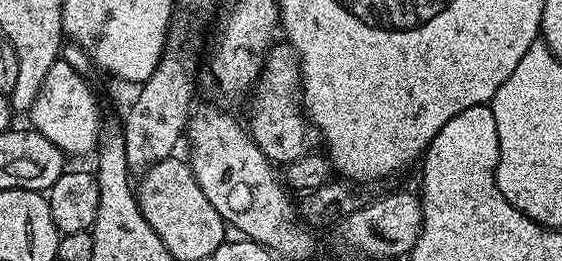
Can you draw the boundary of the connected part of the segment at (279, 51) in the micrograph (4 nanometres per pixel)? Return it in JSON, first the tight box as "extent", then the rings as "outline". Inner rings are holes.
{"extent":[249,42,309,166],"outline":[[[286,42],[272,47],[263,60],[263,69],[254,85],[255,113],[251,116],[249,131],[257,142],[261,154],[265,154],[276,165],[282,166],[308,155],[307,132],[309,121],[301,107],[301,77],[299,55]]]}

